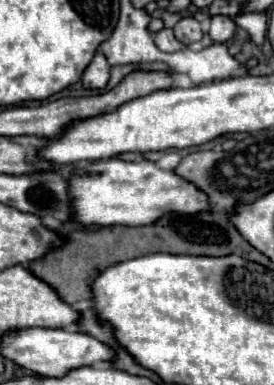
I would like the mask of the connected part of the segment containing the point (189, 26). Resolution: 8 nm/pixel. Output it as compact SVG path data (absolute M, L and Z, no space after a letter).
M184 17L174 25L174 35L180 43L190 45L190 43L196 43L202 39L202 29L194 17Z

